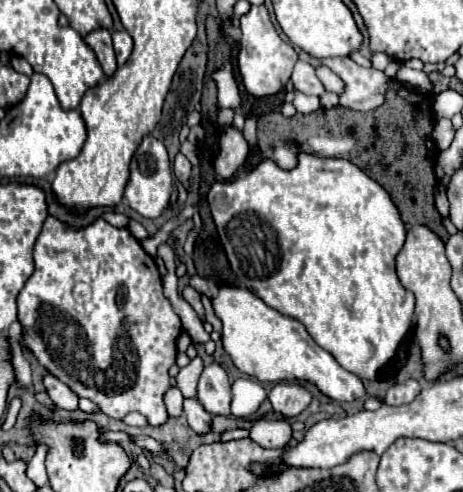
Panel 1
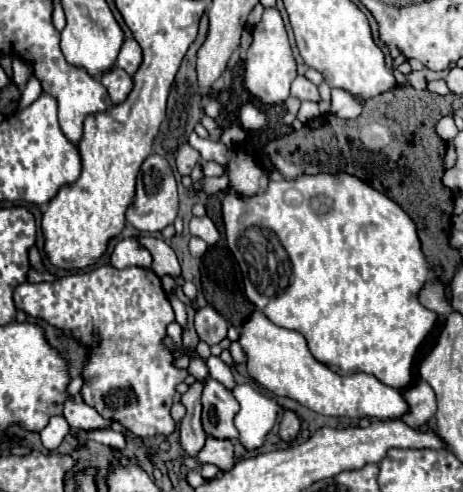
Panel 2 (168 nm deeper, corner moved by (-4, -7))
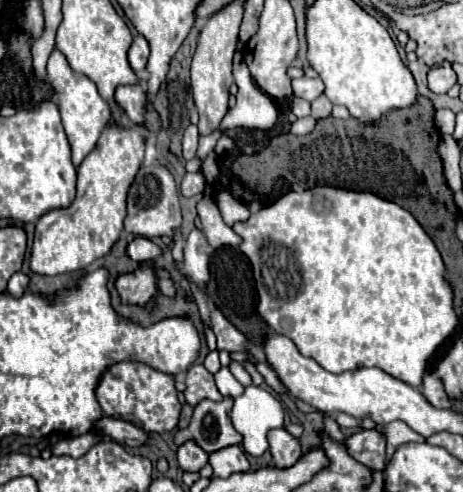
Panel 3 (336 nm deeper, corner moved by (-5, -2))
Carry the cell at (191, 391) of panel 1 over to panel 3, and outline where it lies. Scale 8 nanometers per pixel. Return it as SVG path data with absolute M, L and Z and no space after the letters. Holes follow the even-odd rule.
M192 441L178 447L178 465L182 471L198 473L208 463L208 455Z

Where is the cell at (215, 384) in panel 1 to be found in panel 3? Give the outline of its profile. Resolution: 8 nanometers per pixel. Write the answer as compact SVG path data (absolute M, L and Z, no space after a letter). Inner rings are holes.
M224 397L220 403L214 403L210 399L200 401L194 407L194 415L192 415L190 425L186 429L176 431L174 443L178 445L178 443L194 441L208 455L214 451L220 451L222 447L240 445L242 435L238 435L234 425L230 423L232 403L234 403L232 397Z

